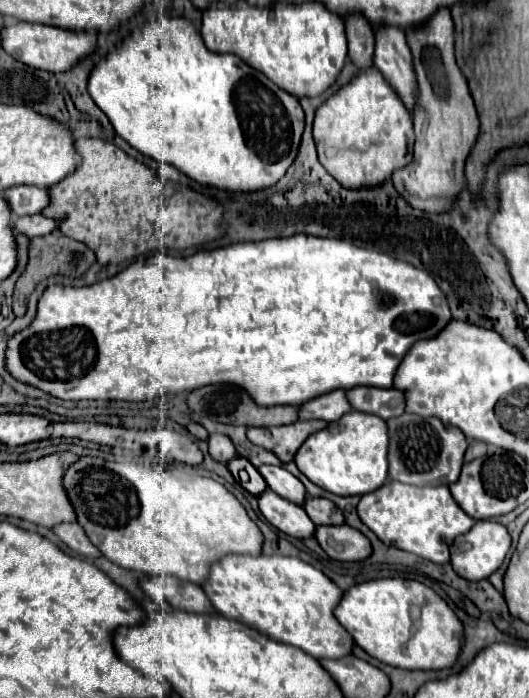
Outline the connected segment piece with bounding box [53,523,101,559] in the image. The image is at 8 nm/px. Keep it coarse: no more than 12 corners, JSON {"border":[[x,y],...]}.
{"border":[[61,523],[55,535],[83,557],[97,559],[101,551],[77,523]]}

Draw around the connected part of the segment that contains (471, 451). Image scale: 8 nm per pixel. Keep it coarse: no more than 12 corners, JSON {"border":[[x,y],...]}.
{"border":[[471,441],[465,461],[487,453],[487,443]]}

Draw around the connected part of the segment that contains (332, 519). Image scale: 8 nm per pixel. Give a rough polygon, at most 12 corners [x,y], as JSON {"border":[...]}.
{"border":[[307,499],[315,525],[343,525],[343,511],[327,499]]}

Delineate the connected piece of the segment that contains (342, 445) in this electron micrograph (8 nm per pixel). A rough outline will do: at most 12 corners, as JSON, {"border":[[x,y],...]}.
{"border":[[349,411],[307,437],[297,469],[335,495],[387,481],[387,425]]}

